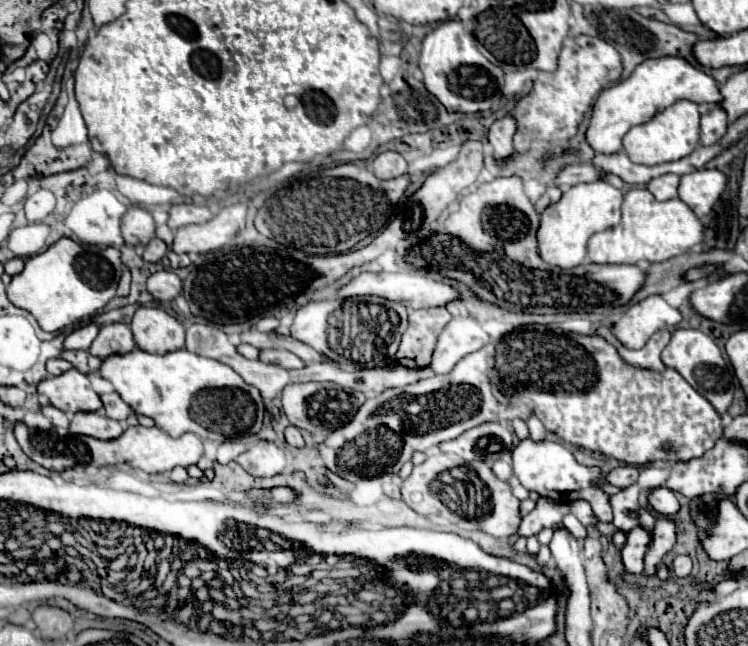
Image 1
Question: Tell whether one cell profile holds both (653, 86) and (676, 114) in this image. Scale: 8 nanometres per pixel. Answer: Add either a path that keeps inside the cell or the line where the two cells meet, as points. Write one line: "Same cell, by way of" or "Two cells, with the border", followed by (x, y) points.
Two cells, with the border (624, 150), (622, 138), (631, 127), (648, 123), (657, 113), (661, 113), (667, 107), (671, 107), (677, 101), (693, 101), (693, 103), (700, 106)

